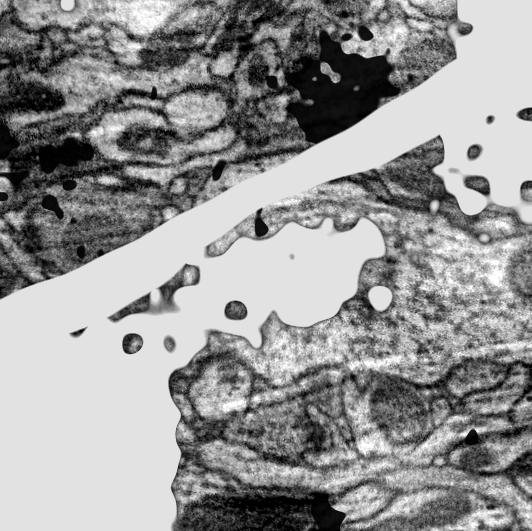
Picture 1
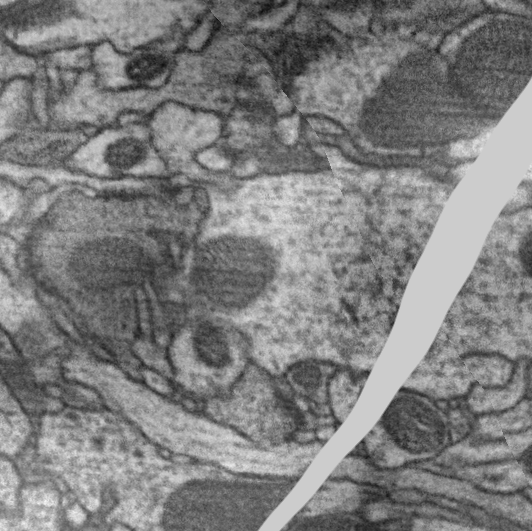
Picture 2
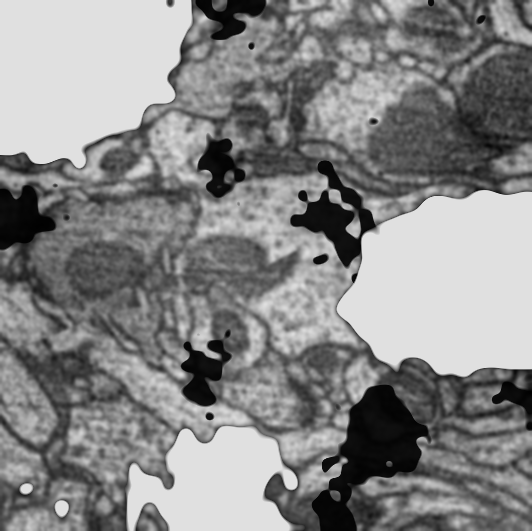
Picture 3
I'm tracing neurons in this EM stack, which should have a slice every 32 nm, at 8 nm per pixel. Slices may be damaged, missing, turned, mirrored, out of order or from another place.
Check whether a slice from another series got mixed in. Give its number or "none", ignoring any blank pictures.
none

